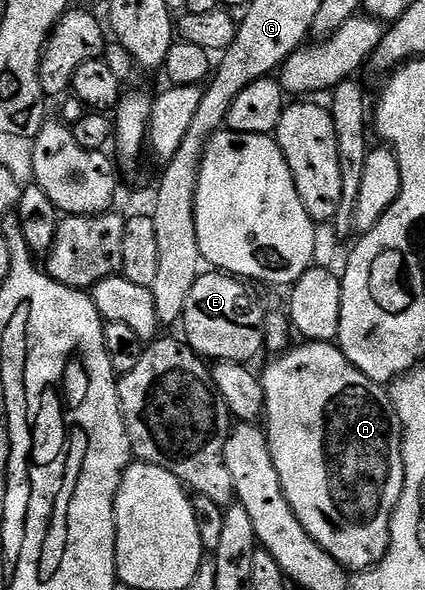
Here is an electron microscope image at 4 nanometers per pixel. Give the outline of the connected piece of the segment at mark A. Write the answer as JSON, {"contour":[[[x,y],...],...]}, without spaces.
{"contour":[[[300,344],[293,345],[283,351],[268,367],[262,370],[262,381],[264,383],[264,413],[268,418],[266,433],[268,436],[268,447],[270,456],[274,460],[274,468],[278,468],[278,480],[282,480],[282,492],[302,528],[310,532],[312,539],[317,542],[334,560],[338,560],[341,566],[352,572],[363,572],[372,566],[377,566],[386,556],[390,544],[390,524],[392,523],[392,509],[398,504],[404,487],[404,431],[400,428],[400,421],[396,410],[392,407],[391,393],[381,383],[370,380],[346,356],[340,351],[336,344]]]}

